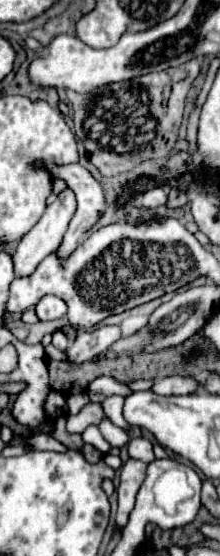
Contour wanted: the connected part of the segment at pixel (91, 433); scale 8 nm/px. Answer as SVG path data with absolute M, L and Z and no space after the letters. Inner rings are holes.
M89 426L82 434L82 439L88 444L97 447L97 449L103 453L103 455L107 455L107 451L109 451L109 443L103 439L101 433L97 426Z

